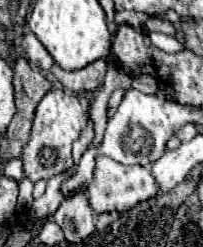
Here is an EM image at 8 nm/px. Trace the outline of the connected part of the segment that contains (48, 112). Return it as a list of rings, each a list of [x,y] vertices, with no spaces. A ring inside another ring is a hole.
[[[51,89],[37,105],[35,119],[33,119],[33,129],[31,129],[31,139],[23,149],[23,171],[25,177],[31,179],[33,183],[39,179],[51,179],[53,175],[63,173],[69,165],[73,165],[71,157],[71,145],[79,137],[81,129],[87,123],[91,99],[85,99],[83,95],[73,97],[63,93],[61,89]]]

